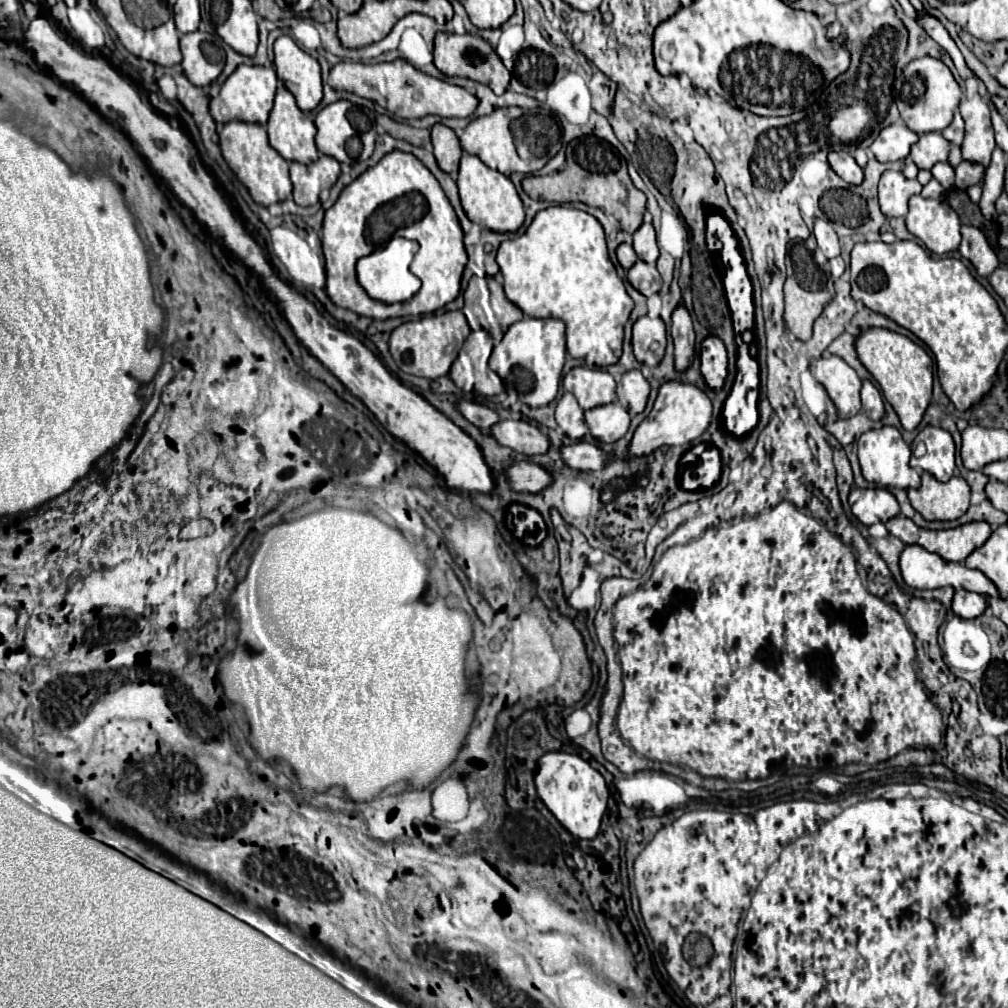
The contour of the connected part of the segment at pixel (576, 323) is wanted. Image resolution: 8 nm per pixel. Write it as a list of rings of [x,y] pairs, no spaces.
[[[572,205],[540,211],[524,235],[500,245],[496,257],[504,275],[504,291],[530,317],[554,317],[566,323],[566,349],[590,367],[608,367],[620,359],[624,323],[634,301],[624,289],[606,249],[602,225]]]

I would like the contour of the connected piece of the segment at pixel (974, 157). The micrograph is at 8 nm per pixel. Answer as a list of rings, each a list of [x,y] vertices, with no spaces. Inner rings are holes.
[[[980,95],[960,101],[960,113],[966,123],[966,135],[962,141],[962,159],[970,163],[988,165],[994,151],[994,129],[990,123],[990,109]]]

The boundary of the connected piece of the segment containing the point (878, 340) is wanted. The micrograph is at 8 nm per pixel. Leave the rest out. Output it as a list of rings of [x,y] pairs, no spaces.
[[[882,327],[864,329],[856,341],[856,353],[862,365],[870,371],[870,375],[878,381],[882,395],[894,407],[900,417],[900,423],[906,431],[914,431],[932,397],[932,359],[930,355],[906,335],[894,333]]]

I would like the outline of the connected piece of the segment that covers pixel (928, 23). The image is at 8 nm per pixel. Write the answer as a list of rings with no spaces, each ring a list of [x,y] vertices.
[[[918,13],[918,19],[920,19],[920,25],[924,27],[924,31],[926,31],[926,33],[928,33],[928,35],[938,43],[938,45],[942,45],[942,47],[946,49],[946,53],[952,57],[952,61],[954,61],[954,65],[956,65],[960,77],[962,77],[964,81],[970,79],[970,77],[972,77],[972,71],[966,67],[964,55],[960,53],[960,49],[956,47],[954,39],[952,39],[950,33],[944,29],[944,25],[942,25],[938,19],[928,17],[926,13]]]

